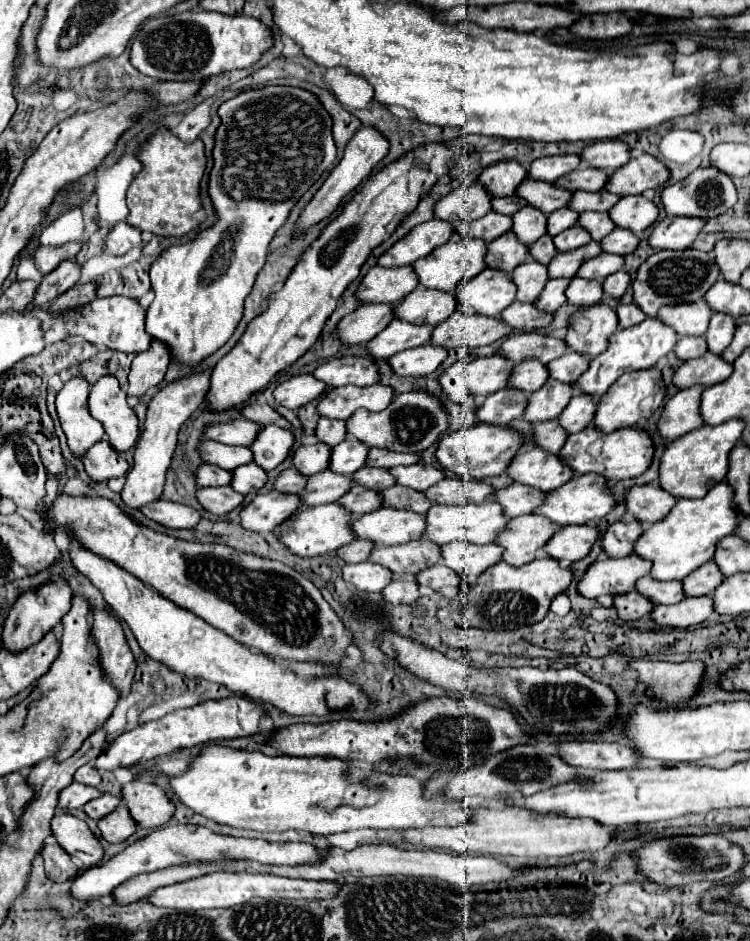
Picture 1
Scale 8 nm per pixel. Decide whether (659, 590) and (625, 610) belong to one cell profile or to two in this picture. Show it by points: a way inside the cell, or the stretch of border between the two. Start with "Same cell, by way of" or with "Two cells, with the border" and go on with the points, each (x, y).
Two cells, with the border (634, 590), (636, 590), (640, 595), (643, 595), (646, 599), (649, 599), (655, 605)

